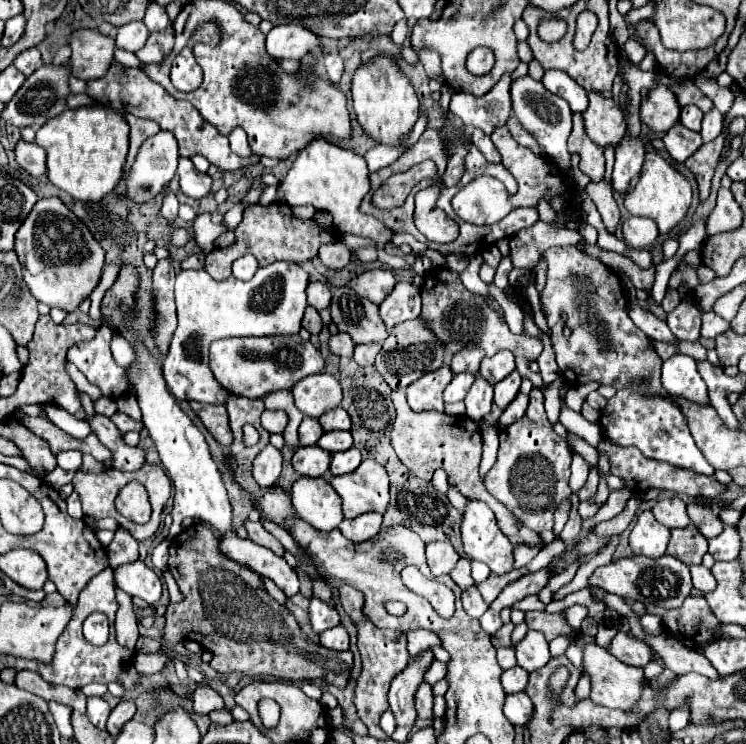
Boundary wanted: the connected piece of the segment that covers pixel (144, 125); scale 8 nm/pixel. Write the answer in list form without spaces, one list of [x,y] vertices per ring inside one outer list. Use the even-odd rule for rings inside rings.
[[[124,115],[124,119],[130,125],[130,153],[126,159],[126,167],[124,167],[124,175],[128,175],[128,167],[132,167],[132,159],[136,159],[136,151],[140,149],[140,143],[144,143],[144,139],[152,135],[156,135],[160,131],[160,125],[148,119],[140,119],[134,115]]]

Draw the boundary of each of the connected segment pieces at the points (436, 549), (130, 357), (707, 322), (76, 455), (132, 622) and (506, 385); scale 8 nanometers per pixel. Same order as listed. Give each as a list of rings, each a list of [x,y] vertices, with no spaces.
[[[436,541],[436,543],[426,545],[426,559],[428,559],[428,567],[432,575],[440,577],[440,575],[450,573],[456,567],[456,561],[460,559],[460,555],[454,551],[452,543]]]
[[[114,335],[114,339],[112,339],[112,355],[114,355],[118,365],[130,367],[132,363],[136,363],[136,351],[130,345],[130,341],[124,339],[122,335]]]
[[[714,311],[704,313],[702,315],[702,335],[714,339],[718,333],[724,333],[730,329],[730,323],[724,321],[722,317],[718,317]]]
[[[68,449],[68,451],[62,451],[60,455],[58,455],[58,465],[62,467],[62,469],[72,469],[72,471],[76,471],[78,467],[80,467],[80,459],[82,459],[82,453],[80,451],[74,451],[74,449]]]
[[[115,586],[116,599],[120,603],[120,609],[116,613],[116,641],[122,643],[122,647],[128,647],[130,651],[136,651],[136,639],[138,639],[138,621],[132,611],[132,599],[118,591]]]
[[[512,371],[512,373],[510,373],[506,379],[502,379],[500,383],[496,383],[496,385],[494,385],[494,403],[496,403],[500,409],[506,409],[506,407],[514,401],[514,397],[518,395],[520,383],[522,383],[522,377],[520,377],[516,371]]]

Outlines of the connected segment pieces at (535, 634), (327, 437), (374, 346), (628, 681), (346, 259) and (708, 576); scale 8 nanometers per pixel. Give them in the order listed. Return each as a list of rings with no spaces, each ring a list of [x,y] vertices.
[[[528,631],[526,637],[514,645],[518,665],[526,671],[536,671],[550,661],[550,651],[540,631]]]
[[[328,431],[318,439],[318,445],[330,453],[346,451],[352,447],[352,435],[350,431]]]
[[[366,343],[366,345],[356,345],[354,349],[354,361],[360,363],[362,367],[368,367],[368,365],[374,365],[374,359],[380,351],[380,343]]]
[[[584,643],[584,673],[590,677],[590,683],[592,683],[590,699],[598,705],[630,711],[636,705],[636,701],[640,699],[640,691],[642,691],[640,685],[644,681],[642,669],[620,663],[604,647],[600,647],[596,643]]]
[[[332,241],[332,243],[324,243],[320,245],[320,261],[330,267],[330,269],[342,269],[350,263],[350,249],[346,245],[342,245],[340,241]]]
[[[692,565],[690,567],[690,573],[692,573],[692,583],[694,583],[694,589],[698,589],[700,593],[708,593],[716,587],[716,579],[714,575],[710,573],[710,569],[706,569],[704,565]]]

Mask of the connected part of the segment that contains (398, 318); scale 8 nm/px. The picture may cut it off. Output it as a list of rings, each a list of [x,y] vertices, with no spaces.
[[[400,281],[394,291],[380,303],[380,317],[388,329],[394,325],[416,319],[420,315],[420,289],[414,283]]]

